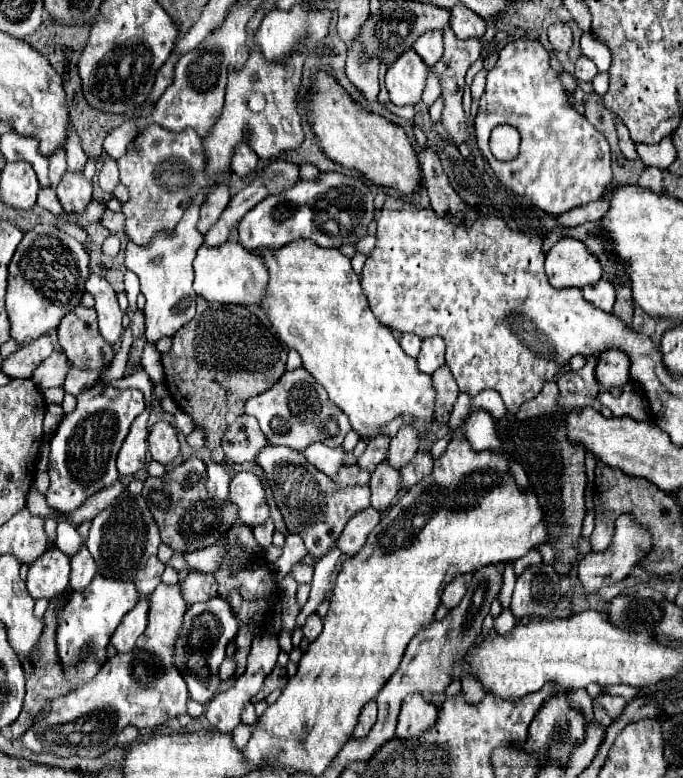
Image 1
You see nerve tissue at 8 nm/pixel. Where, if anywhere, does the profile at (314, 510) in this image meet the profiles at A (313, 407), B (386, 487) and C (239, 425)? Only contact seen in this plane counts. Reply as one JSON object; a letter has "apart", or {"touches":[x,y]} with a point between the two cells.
{"A":{"touches":[286,447]},"B":{"touches":[370,495]},"C":{"touches":[259,450]}}

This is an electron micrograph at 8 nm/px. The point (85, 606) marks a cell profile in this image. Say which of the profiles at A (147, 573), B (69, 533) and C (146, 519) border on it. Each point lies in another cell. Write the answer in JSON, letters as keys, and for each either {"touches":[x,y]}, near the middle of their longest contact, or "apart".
{"A":{"touches":[137,589]},"B":"apart","C":{"touches":[115,578]}}

